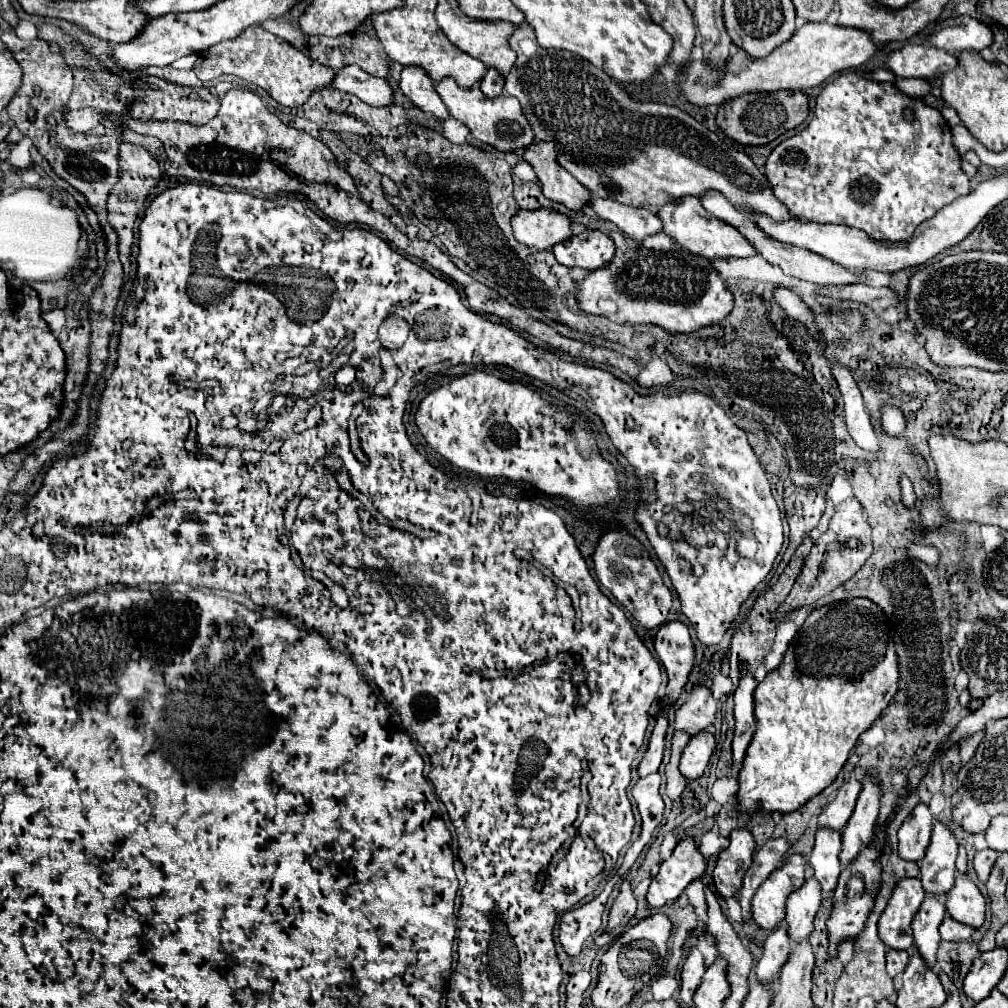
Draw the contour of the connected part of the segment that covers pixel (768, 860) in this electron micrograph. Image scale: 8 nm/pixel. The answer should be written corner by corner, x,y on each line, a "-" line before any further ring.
771,838
767,840
753,856
753,864
745,874
743,888
739,890
739,900
743,908
743,920
751,922
751,898
755,890
769,878
769,874
781,866
783,856
789,852
791,844
787,838

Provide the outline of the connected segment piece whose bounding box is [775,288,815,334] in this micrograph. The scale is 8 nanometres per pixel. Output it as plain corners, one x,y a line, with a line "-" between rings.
777,288
777,292
775,292
775,302
787,312
789,318
807,324
809,330
815,334
813,314
811,314
811,310
801,302
801,298
799,298
795,292
791,292
791,290
787,290
787,288
783,288
783,290

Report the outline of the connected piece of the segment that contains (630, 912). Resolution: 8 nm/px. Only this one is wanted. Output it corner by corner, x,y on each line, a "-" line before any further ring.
623,880
621,888
619,888
619,896
615,898
615,902
611,906
605,934
611,934
611,936
619,934
629,924
629,920
635,916
635,910
637,910
637,900
633,898
629,880

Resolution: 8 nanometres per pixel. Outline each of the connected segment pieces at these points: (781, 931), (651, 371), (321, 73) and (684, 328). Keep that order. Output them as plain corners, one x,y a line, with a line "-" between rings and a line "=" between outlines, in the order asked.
781,922
765,940
763,956
755,964
755,974
759,982
773,982
779,978
781,966
787,962
793,942
789,942
789,934
785,934
785,922
=
651,350
651,364
641,368
637,384
641,388
655,388
655,386
671,386
673,384
671,368
667,366
665,360
659,358
659,354
655,350
=
249,26
233,38
233,42
219,42
217,46
201,52
193,70
201,80
215,80
223,74
235,74
245,82
261,86
275,102
289,108
301,106
317,88
329,86
335,74
335,70
313,62
305,52
297,50
279,36
265,32
261,26
=
635,246
617,252
613,260
577,282
579,308
593,316
605,316
615,324
655,324
671,334
691,334
721,322
733,310
733,294
719,278
711,260
685,252
651,250

